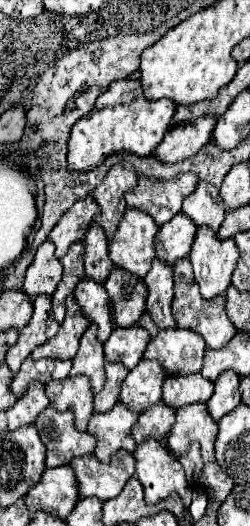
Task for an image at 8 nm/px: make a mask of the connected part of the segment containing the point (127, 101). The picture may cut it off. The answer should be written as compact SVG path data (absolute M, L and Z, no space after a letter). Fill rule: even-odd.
M123 78L109 84L109 88L97 98L93 112L83 116L71 130L69 138L69 168L75 172L87 172L101 164L105 156L127 150L137 156L149 156L155 146L163 140L169 130L171 118L175 114L175 102L161 98L149 100L143 94L141 82L137 78Z

